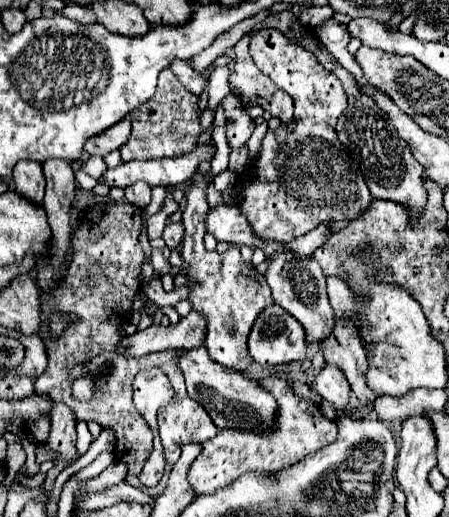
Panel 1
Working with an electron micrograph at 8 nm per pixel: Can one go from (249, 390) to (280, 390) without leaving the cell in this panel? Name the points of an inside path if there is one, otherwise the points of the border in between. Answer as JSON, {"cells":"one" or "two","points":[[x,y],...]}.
{"cells":"two","points":[[274,418],[274,411],[277,411],[276,401],[274,401],[271,394],[266,393],[266,390],[261,388],[258,380]]}

